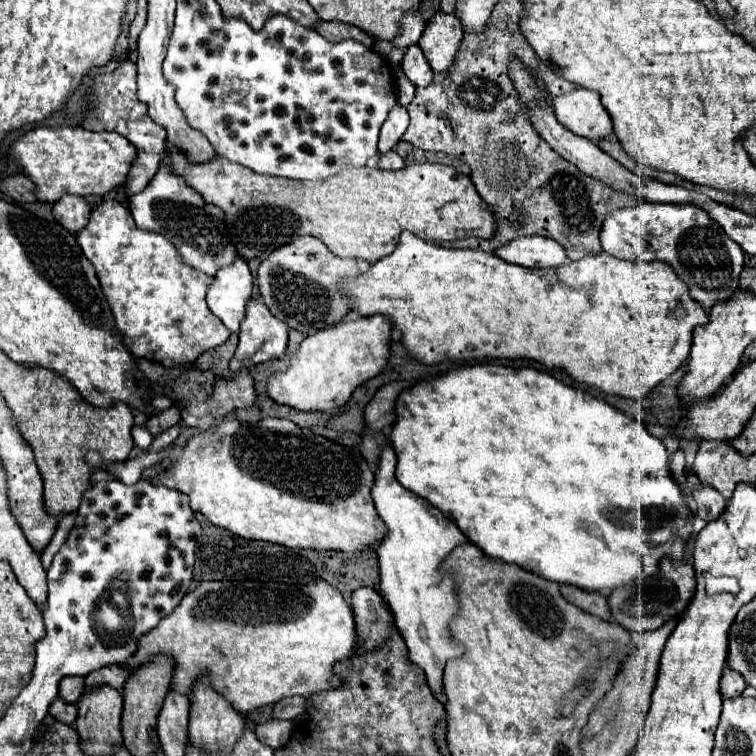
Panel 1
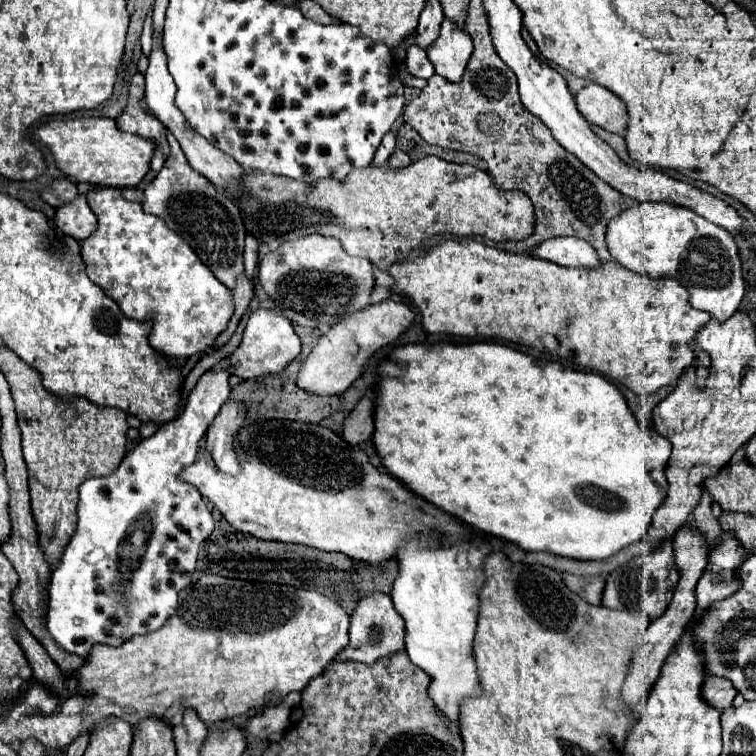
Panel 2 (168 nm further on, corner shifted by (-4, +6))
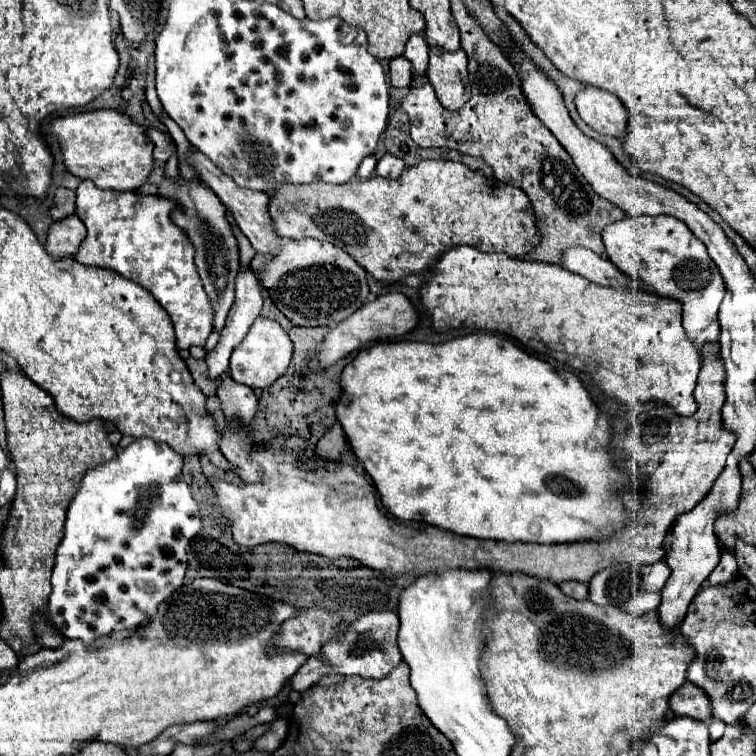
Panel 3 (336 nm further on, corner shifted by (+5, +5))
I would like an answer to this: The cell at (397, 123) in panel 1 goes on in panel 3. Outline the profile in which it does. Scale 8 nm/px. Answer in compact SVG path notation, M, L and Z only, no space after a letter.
M368 155L368 157L360 163L360 167L358 167L358 177L362 177L362 179L372 177L374 167L376 167L376 157L374 157L374 155Z

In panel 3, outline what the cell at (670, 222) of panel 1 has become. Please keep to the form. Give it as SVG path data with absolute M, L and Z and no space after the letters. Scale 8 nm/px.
M626 215L624 219L608 225L602 239L608 259L618 271L638 279L646 289L682 303L684 329L698 347L706 341L718 341L720 327L716 323L716 311L726 293L724 279L716 269L716 263L712 263L704 243L696 239L696 235L692 235L680 219L666 215Z

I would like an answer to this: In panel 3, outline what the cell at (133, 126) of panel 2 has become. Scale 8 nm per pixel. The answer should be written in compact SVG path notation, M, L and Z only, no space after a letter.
M146 127L146 135L154 143L154 159L158 163L166 163L170 153L172 153L172 143L170 143L168 135L158 131L158 129L152 129L152 127Z

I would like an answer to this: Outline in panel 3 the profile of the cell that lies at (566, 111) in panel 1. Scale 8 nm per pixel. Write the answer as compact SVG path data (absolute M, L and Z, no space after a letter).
M586 85L574 99L578 115L598 133L618 137L620 141L626 139L626 127L628 127L628 115L622 105L622 101L604 91L596 89L592 85Z

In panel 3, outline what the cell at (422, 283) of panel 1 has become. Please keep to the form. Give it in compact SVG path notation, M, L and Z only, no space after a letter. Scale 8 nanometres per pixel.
M458 245L448 249L438 259L434 271L428 273L420 289L420 303L432 319L434 329L460 329L464 325L466 329L504 333L532 351L554 357L572 369L586 371L616 401L632 405L636 401L656 399L670 403L678 415L692 415L696 411L694 387L702 361L696 343L688 339L682 327L682 307L676 299L648 291L604 287L560 265L512 259L506 253L482 253L476 247Z

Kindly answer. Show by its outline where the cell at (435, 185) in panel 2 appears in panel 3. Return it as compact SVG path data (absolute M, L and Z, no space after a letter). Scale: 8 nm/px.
M420 161L402 171L398 179L352 177L348 183L310 183L310 185L278 185L270 199L270 219L278 237L302 239L314 237L342 247L378 281L398 281L410 273L428 273L432 263L456 245L470 245L480 251L506 253L510 257L526 255L540 235L536 235L534 209L530 199L518 187L504 185L472 171L460 161Z

